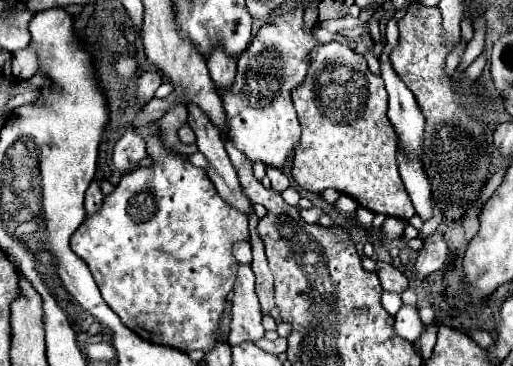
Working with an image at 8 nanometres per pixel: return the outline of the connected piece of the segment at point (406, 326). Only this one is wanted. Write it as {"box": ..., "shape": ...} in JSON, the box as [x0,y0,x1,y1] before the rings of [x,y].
{"box":[394,305,424,341],"shape":[[[402,305],[394,317],[394,331],[406,341],[416,341],[424,329],[424,323],[418,317],[418,309],[410,305]]]}

